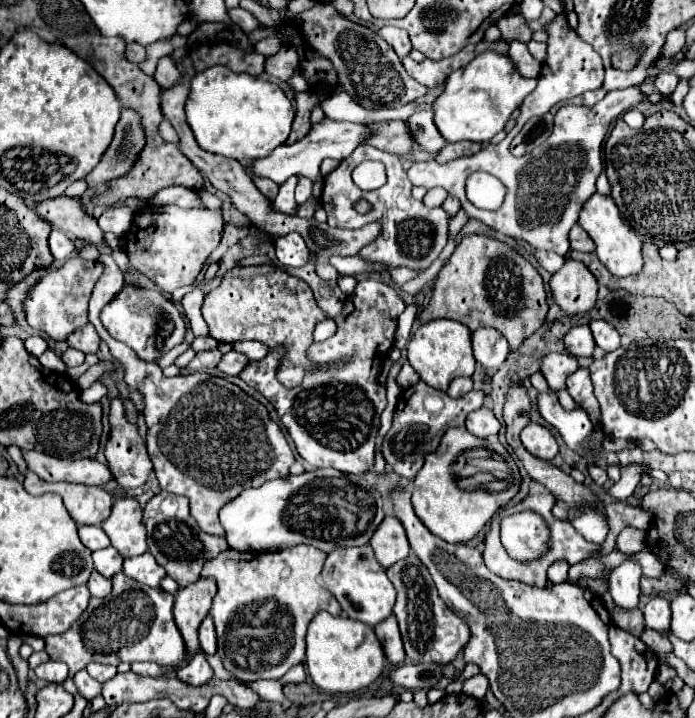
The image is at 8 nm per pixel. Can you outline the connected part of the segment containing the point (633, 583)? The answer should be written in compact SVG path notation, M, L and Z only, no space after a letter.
M626 559L616 569L612 569L610 593L618 607L624 607L624 609L638 607L640 579L642 579L642 567L636 559Z

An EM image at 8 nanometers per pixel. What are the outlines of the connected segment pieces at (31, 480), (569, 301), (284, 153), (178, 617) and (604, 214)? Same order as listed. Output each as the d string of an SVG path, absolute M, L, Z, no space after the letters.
M32 471L24 479L24 489L32 495L58 493L76 525L100 525L112 509L112 495L102 487L88 487L64 481L48 483Z
M566 257L562 269L552 275L550 289L556 303L568 315L576 315L586 313L594 307L598 283L584 263Z
M324 119L322 123L312 125L310 133L304 139L296 141L294 145L280 145L268 157L250 161L248 163L248 173L256 175L256 177L272 179L278 185L282 185L292 175L302 175L302 177L308 177L310 181L320 181L322 179L322 175L320 175L322 159L330 157L330 159L342 161L358 145L364 145L370 139L370 135L372 135L372 129L368 129L368 125L364 125L364 123L342 123L342 121Z
M198 579L196 583L178 589L178 597L174 601L174 621L188 649L188 657L192 657L200 649L198 627L208 615L214 595L216 583L208 579Z
M594 193L582 205L582 211L580 211L580 217L578 217L578 225L592 237L592 241L596 243L596 255L610 269L610 273L614 273L618 277L628 277L628 275L636 275L642 269L642 255L640 255L642 241L620 219L618 207L616 207L616 203L614 203L614 199L610 195Z

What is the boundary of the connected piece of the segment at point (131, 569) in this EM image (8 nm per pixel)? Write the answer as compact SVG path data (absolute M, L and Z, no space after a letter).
M150 553L124 559L124 573L150 587L158 587L160 581L166 577L166 571L156 563L156 559Z

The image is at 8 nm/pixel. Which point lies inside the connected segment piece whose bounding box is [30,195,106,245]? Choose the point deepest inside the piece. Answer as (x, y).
(65, 213)

